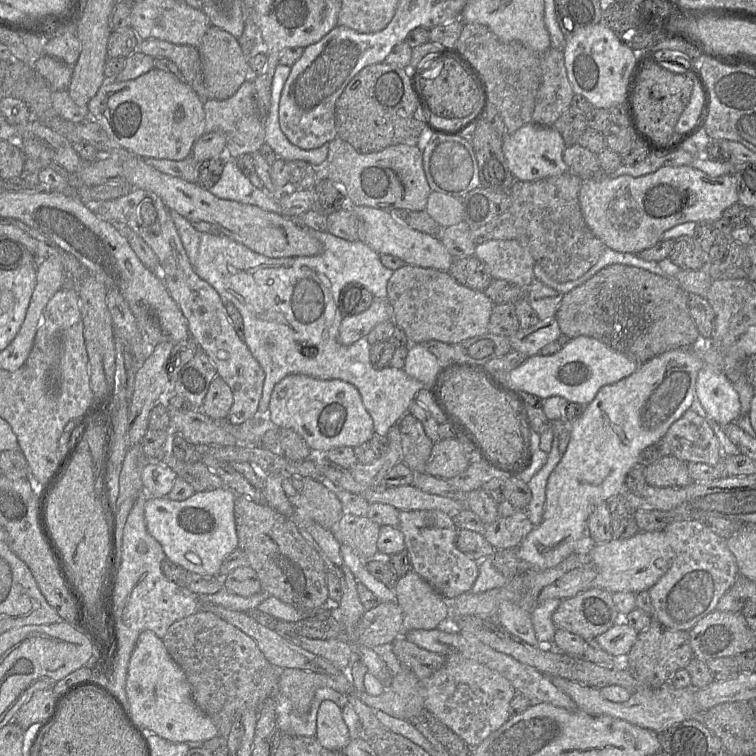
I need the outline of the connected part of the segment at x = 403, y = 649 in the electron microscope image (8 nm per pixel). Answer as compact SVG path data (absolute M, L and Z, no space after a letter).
M403 636L396 638L391 646L400 663L412 670L419 680L429 678L446 661L445 656L420 648Z

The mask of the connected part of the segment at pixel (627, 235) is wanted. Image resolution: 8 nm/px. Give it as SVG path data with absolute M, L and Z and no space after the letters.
M691 165L663 166L654 173L640 177L622 175L616 178L608 178L604 175L604 173L600 172L598 175L594 175L591 177L582 177L582 184L579 191L579 203L581 211L585 222L587 223L593 234L597 236L600 240L602 240L608 248L618 252L628 252L633 254L638 254L642 250L653 247L659 241L661 241L661 236L664 232L679 224L683 224L686 222L715 222L722 217L723 212L727 208L737 202L739 202L739 198L733 175L725 174L719 177L711 177L705 172L694 168Z

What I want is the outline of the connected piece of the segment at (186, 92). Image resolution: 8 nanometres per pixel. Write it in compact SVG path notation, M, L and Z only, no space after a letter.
M156 68L133 80L107 80L87 109L112 141L141 158L183 160L205 133L204 100L182 78Z

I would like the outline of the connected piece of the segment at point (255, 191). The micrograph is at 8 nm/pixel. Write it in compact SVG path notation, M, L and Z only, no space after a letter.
M226 159L220 180L209 189L214 196L262 208L281 214L278 200L263 189L256 188L237 165L236 159Z

